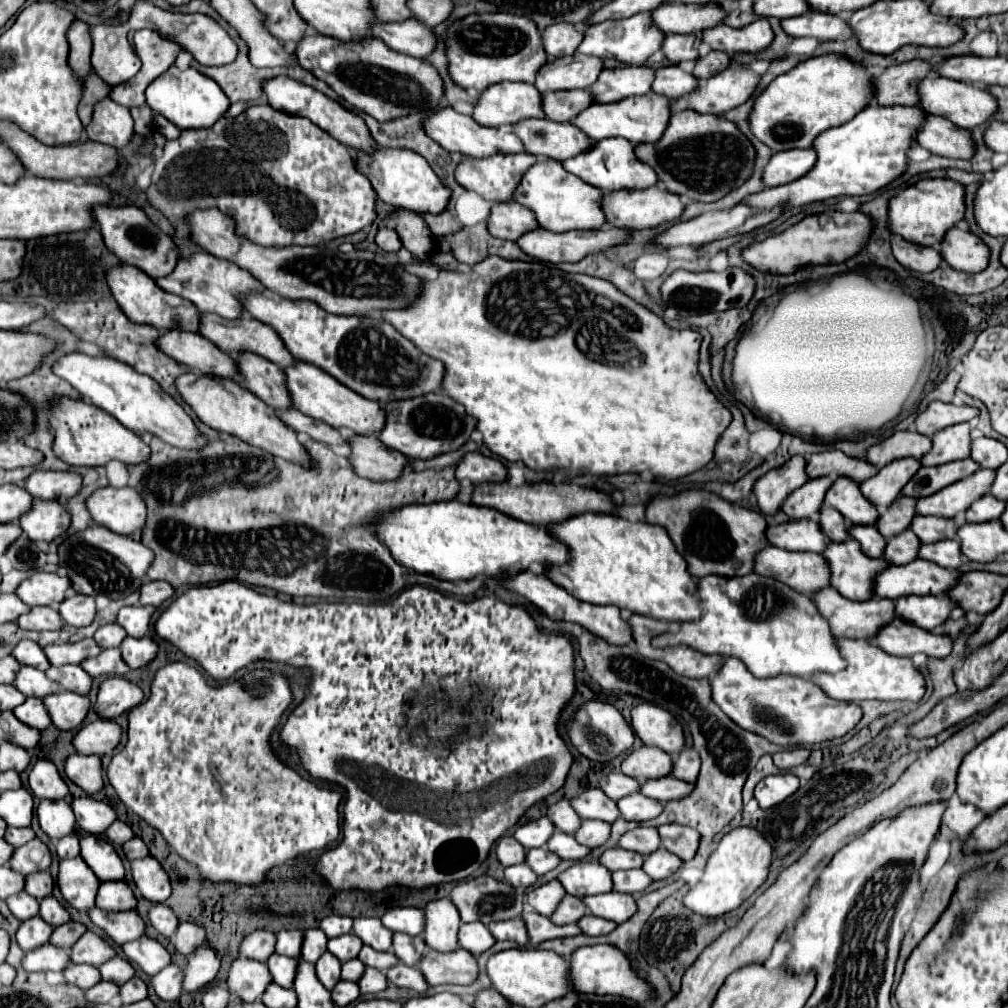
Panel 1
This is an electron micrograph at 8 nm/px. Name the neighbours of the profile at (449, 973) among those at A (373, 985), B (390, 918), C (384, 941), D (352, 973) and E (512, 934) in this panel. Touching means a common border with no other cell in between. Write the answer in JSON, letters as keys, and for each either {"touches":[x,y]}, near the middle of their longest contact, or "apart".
{"A":"apart","B":"apart","C":"apart","D":"apart","E":"apart"}

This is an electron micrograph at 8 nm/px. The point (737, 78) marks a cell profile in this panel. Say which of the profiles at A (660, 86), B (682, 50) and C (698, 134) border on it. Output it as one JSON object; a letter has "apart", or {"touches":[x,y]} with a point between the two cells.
{"A":{"touches":[686,93]},"B":"apart","C":{"touches":[703,113]}}

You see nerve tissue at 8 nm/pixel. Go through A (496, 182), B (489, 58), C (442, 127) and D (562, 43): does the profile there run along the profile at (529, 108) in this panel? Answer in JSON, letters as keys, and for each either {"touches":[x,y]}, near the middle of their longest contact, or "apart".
{"A":"apart","B":{"touches":[504,81]},"C":{"touches":[486,125]},"D":"apart"}

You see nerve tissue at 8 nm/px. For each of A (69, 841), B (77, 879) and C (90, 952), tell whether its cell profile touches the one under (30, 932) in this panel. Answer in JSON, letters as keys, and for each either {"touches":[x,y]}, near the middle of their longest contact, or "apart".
{"A":"apart","B":"apart","C":"apart"}

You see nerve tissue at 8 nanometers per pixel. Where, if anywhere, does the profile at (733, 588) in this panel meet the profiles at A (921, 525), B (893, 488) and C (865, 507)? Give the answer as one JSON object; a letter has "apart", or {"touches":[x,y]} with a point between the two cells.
{"A":"apart","B":"apart","C":"apart"}

